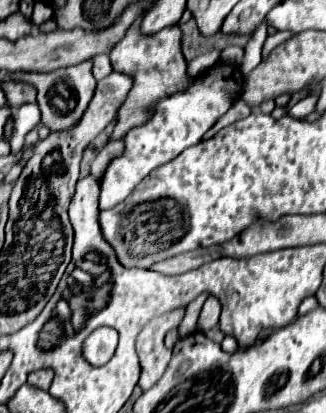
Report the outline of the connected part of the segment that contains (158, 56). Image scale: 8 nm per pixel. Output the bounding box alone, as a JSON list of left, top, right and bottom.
[109,20,191,142]

